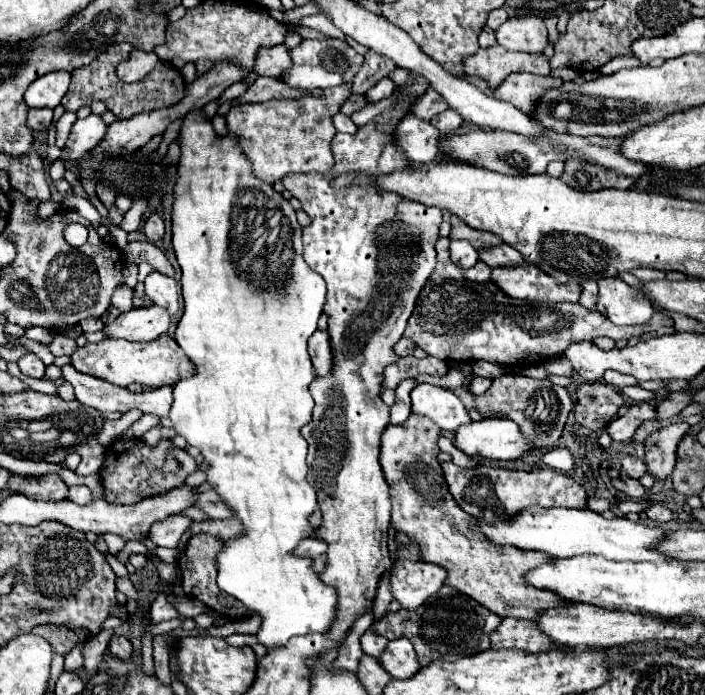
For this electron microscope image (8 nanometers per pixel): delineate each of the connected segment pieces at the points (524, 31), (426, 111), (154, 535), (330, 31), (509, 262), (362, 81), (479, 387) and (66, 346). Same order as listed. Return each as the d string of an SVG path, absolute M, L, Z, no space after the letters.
M515 16L497 28L497 44L507 50L541 54L547 46L545 22L537 16Z
M427 88L425 94L417 96L409 106L409 112L415 114L417 118L421 118L421 120L431 120L433 116L437 116L443 110L447 110L445 100L431 88Z
M175 514L175 516L167 516L165 520L159 520L151 526L149 530L149 540L155 546L165 546L165 548L177 548L179 540L183 536L183 532L189 528L189 518Z
M315 14L315 16L307 16L307 18L301 18L299 22L301 26L307 26L307 28L313 28L313 30L319 30L321 34L325 36L331 36L331 38L345 38L345 32L341 32L327 14Z
M509 244L497 246L497 250L479 250L479 258L489 264L491 268L497 266L507 266L507 268L517 268L519 264L523 264L525 260L521 258L521 254L517 250L513 250Z
M369 50L365 54L365 64L363 68L359 70L357 78L353 78L353 84L351 84L351 94L359 94L359 96L365 96L367 90L371 90L381 78L389 76L393 70L395 70L395 62Z
M475 376L472 380L470 390L476 396L484 394L492 384L492 380L489 378L483 378Z
M58 333L49 344L49 348L55 357L60 357L71 356L78 346L74 339L69 338L66 334Z

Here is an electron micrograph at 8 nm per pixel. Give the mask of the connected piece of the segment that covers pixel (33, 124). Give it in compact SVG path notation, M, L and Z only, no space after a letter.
M31 108L29 110L29 120L27 120L27 126L31 130L45 130L49 124L53 122L53 110L51 108Z

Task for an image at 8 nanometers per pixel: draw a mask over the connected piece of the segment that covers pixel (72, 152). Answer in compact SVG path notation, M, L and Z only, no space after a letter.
M89 114L83 120L77 120L71 128L71 134L67 138L67 148L69 148L69 158L71 160L81 160L89 150L93 150L107 134L107 124L103 122L101 116Z

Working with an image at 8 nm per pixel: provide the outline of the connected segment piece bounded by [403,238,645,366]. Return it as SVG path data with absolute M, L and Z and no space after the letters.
M441 238L437 242L437 268L431 274L427 286L421 290L417 298L417 306L407 322L405 338L413 340L419 348L433 348L427 354L443 358L445 362L473 362L473 360L489 360L499 362L505 366L519 366L529 362L545 362L547 358L559 356L565 352L565 346L569 342L581 342L581 340L593 340L599 336L609 336L613 340L629 340L635 334L643 334L641 328L627 328L627 326L613 326L609 318L605 318L599 312L585 310L581 304L565 304L555 302L553 306L547 302L531 302L531 300L519 300L513 296L507 296L503 290L499 290L497 284L475 284L465 278L465 270L461 266L453 264L449 258L449 238Z

